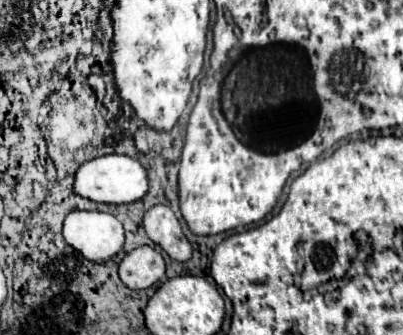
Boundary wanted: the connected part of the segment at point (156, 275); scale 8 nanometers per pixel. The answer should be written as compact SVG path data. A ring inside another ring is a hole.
M147 245L133 249L119 263L119 277L133 291L141 291L155 285L163 275L165 275L163 255Z

